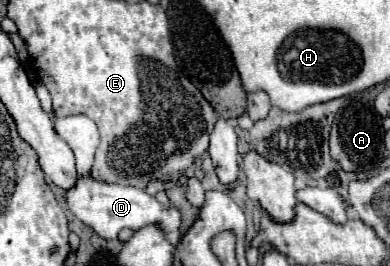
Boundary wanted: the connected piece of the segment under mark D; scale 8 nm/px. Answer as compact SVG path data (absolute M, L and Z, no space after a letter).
M78 176L76 184L72 188L68 188L68 190L64 190L64 198L66 198L68 210L78 220L82 220L88 228L92 228L98 236L102 236L106 240L114 240L122 228L140 230L140 228L144 228L148 224L160 224L166 230L168 240L172 244L180 242L180 232L178 232L178 228L180 228L180 212L174 206L170 206L170 208L160 206L160 202L156 198L148 196L140 188L108 184L108 182L94 180L92 176Z

